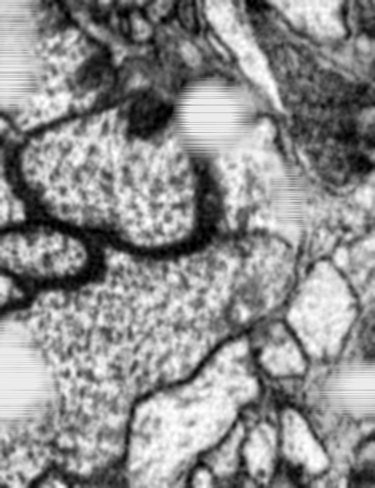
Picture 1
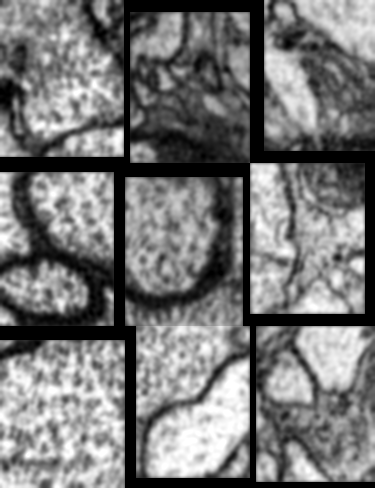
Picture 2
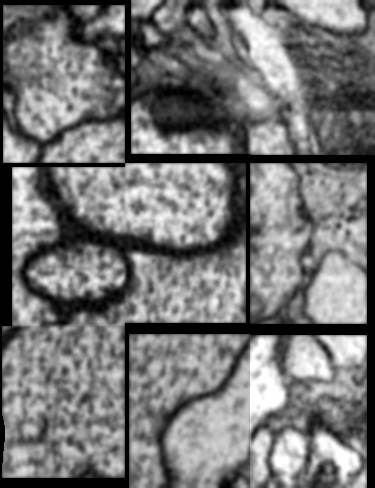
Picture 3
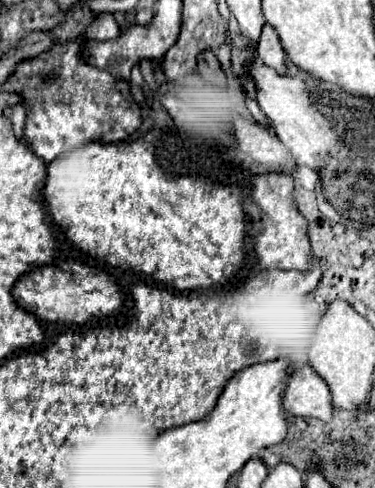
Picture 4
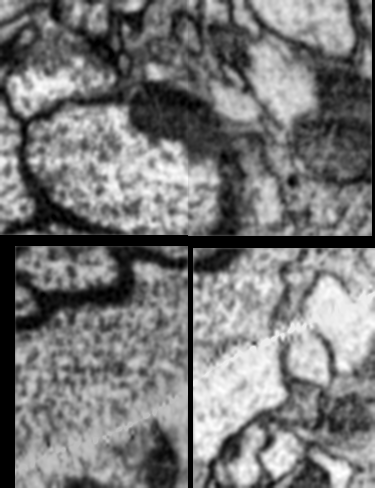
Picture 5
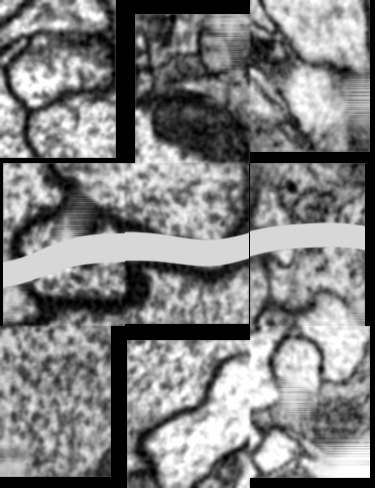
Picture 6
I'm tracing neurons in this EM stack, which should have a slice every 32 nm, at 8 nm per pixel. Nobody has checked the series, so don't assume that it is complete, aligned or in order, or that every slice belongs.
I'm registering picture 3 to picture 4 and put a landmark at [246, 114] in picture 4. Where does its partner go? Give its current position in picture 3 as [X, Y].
[241, 66]

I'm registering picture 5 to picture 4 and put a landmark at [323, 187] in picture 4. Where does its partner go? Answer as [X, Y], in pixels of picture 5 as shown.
[296, 144]

